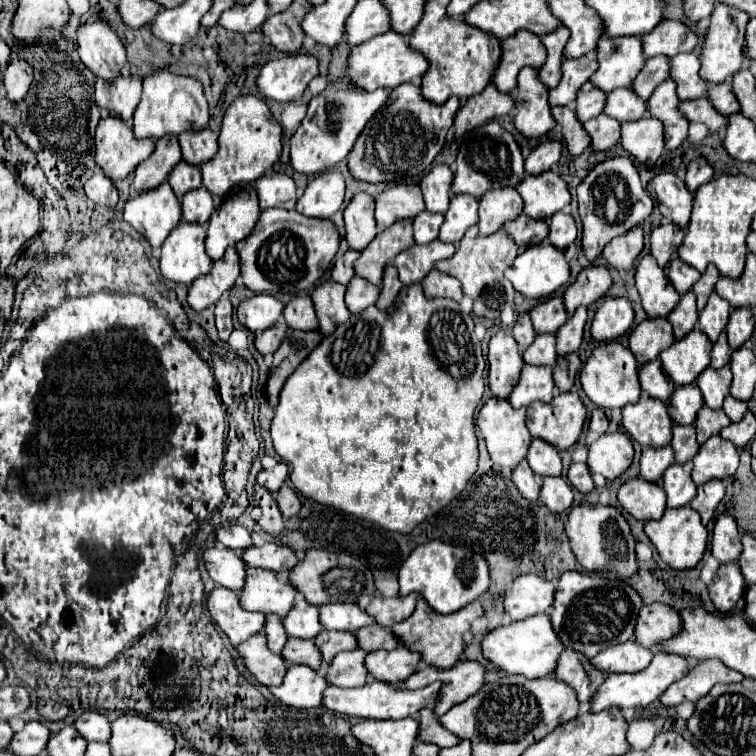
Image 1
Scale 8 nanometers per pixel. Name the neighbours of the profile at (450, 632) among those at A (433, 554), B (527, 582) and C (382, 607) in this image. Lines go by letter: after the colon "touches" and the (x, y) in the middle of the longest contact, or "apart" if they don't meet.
A: touches (446, 613)
B: apart
C: touches (410, 615)

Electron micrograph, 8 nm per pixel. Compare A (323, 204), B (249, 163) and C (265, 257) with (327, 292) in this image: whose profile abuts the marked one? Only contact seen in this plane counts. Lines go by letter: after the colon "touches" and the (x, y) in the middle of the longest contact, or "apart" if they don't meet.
A: apart
B: apart
C: touches (315, 286)

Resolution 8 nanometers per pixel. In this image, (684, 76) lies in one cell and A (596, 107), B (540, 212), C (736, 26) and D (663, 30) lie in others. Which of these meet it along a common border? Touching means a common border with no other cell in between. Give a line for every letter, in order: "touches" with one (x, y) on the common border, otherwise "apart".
A: apart
B: apart
C: touches (700, 71)
D: touches (682, 52)

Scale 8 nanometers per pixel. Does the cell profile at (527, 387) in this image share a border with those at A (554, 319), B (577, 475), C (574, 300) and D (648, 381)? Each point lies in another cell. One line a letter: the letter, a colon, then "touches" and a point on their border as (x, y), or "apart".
A: apart
B: apart
C: apart
D: apart

